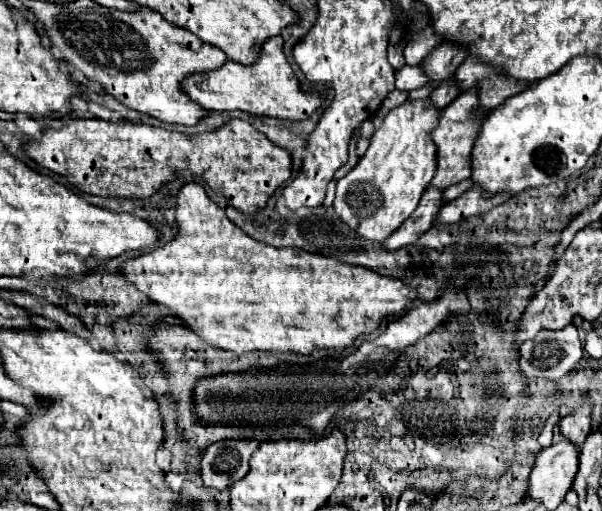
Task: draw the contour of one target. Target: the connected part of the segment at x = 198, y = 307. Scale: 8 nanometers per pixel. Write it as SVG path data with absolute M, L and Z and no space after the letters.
M189 182L189 184L185 184L179 190L179 194L177 194L177 208L175 208L175 222L177 222L177 234L175 234L175 238L171 242L167 242L161 248L155 248L153 252L147 252L143 256L137 256L137 258L127 260L119 268L119 276L125 278L127 282L131 282L135 288L139 288L139 292L143 292L149 300L159 302L161 306L173 310L175 316L177 316L177 320L187 330L191 330L193 334L197 334L201 340L205 340L209 346L215 346L215 348L231 350L235 354L243 354L243 352L249 352L249 350L299 352L299 354L311 354L315 348L339 348L341 350L341 348L349 346L359 334L375 330L379 326L379 322L383 318L387 318L389 314L399 314L407 306L407 302L411 302L411 298L417 298L417 292L405 288L401 284L401 280L397 280L397 278L379 276L377 272L373 272L369 268L345 264L345 262L339 262L337 258L321 256L321 254L315 254L315 252L307 252L303 248L275 248L275 246L269 246L269 244L263 244L263 242L257 242L257 240L249 238L239 226L235 226L225 216L225 212L215 202L209 200L209 196L205 194L203 186L201 184L195 184L195 182Z

